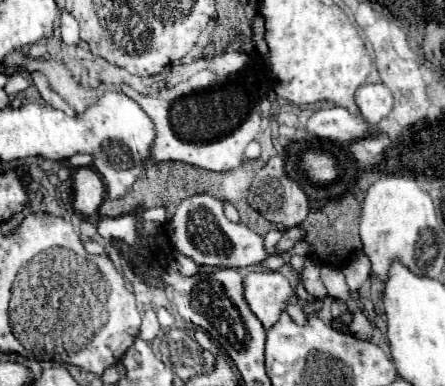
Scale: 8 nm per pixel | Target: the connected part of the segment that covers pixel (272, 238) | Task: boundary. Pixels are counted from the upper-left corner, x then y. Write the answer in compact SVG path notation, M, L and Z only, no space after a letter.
M271 229L265 237L263 237L263 241L265 241L265 249L267 249L267 253L275 253L275 249L277 249L277 243L279 243L279 239L281 239L281 231L277 231L277 229Z

